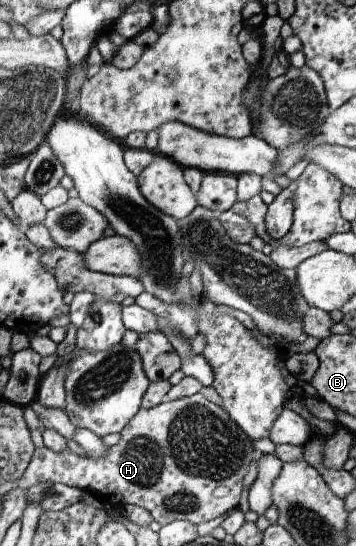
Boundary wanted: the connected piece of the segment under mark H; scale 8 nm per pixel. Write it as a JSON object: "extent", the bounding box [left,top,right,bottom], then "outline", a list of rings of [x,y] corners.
{"extent":[24,392,249,526],"outline":[[[197,392],[188,397],[175,399],[172,401],[164,400],[159,406],[151,409],[141,409],[137,415],[131,419],[131,422],[126,426],[125,430],[120,432],[121,440],[118,444],[111,447],[111,450],[99,458],[99,460],[91,460],[87,457],[79,457],[73,454],[69,448],[65,452],[53,452],[53,450],[44,446],[35,447],[34,459],[31,460],[29,470],[24,475],[24,484],[27,486],[33,486],[38,482],[53,482],[66,484],[72,487],[81,488],[85,492],[94,494],[99,497],[103,502],[110,504],[110,509],[121,510],[127,504],[139,505],[146,508],[155,520],[162,526],[171,524],[173,521],[185,521],[191,522],[191,524],[200,524],[203,522],[209,522],[223,516],[225,512],[231,512],[233,508],[237,509],[237,504],[240,504],[241,490],[243,490],[243,476],[247,472],[247,466],[249,466],[249,438],[245,436],[242,428],[239,428],[238,424],[235,424],[234,419],[231,416],[227,416],[225,410],[221,410],[221,407],[215,406],[215,404],[209,401],[203,394]]]}

